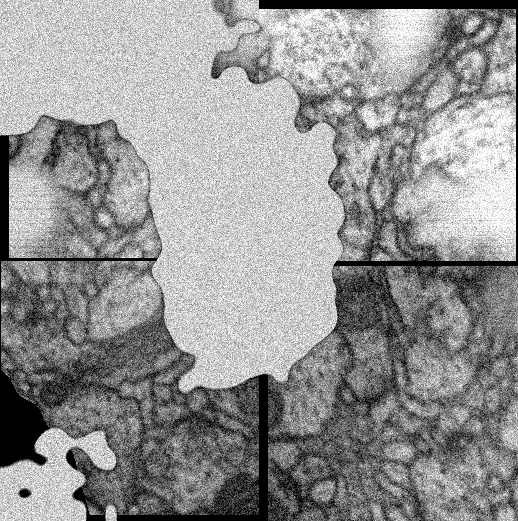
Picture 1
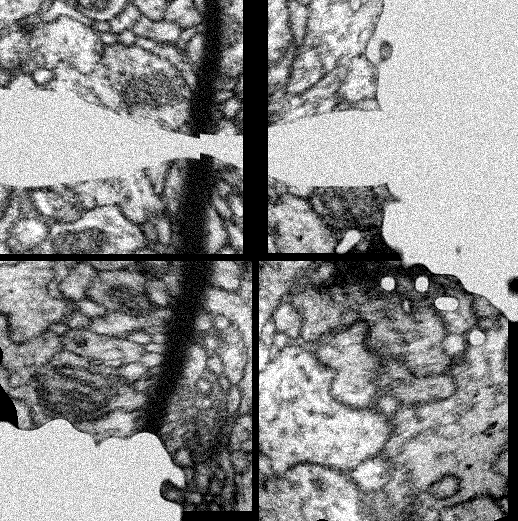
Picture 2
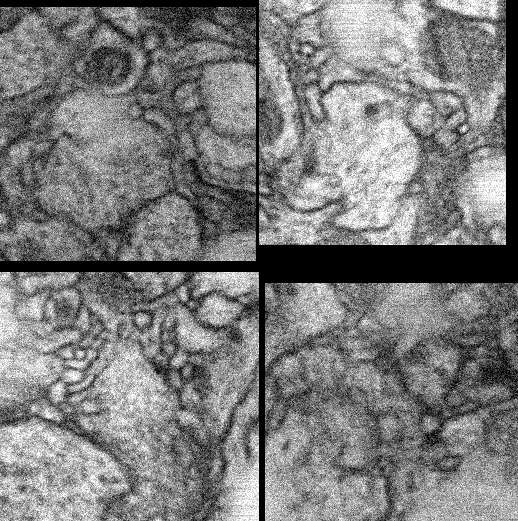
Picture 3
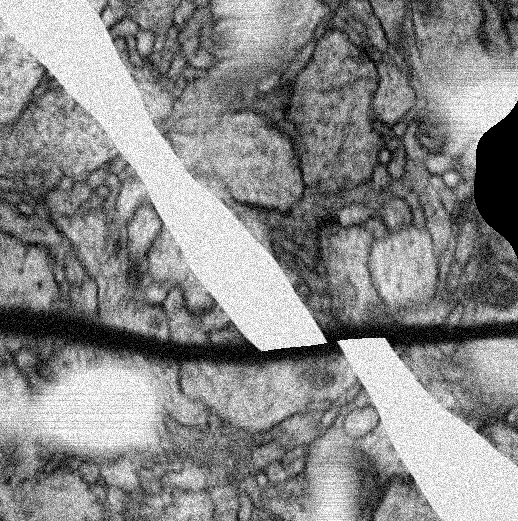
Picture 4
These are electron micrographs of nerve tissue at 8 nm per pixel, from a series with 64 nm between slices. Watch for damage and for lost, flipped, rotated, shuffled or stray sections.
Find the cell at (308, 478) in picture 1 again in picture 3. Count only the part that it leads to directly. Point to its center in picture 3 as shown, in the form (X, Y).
(442, 137)

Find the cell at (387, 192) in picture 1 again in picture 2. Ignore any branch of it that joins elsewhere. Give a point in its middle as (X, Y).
(286, 318)

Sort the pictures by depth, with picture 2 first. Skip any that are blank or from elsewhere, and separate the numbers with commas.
2, 3, 4, 1

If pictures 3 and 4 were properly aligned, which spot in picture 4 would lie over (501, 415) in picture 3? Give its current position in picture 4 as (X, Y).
(19, 441)

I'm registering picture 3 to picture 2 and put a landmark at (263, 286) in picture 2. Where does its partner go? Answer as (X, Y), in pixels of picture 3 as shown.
(277, 329)

